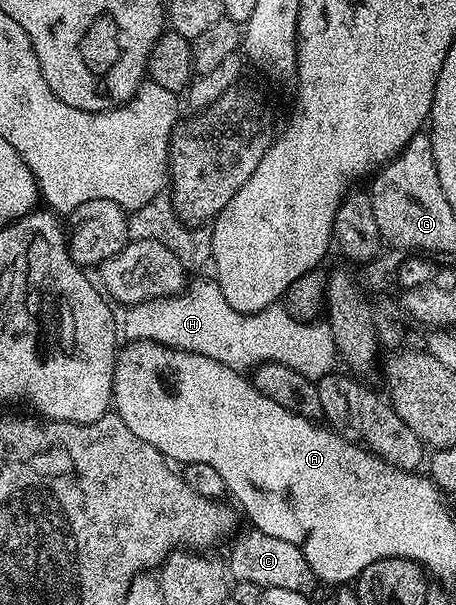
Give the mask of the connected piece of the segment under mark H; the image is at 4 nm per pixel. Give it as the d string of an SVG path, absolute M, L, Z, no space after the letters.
M209 281L196 283L191 287L192 284L180 294L168 295L165 299L146 299L142 303L131 304L125 310L128 312L124 315L123 338L128 341L145 339L151 343L176 347L179 351L198 353L202 357L210 357L210 361L218 361L241 373L251 372L260 363L281 363L290 365L290 369L298 369L302 377L318 381L322 376L331 375L337 370L336 346L327 322L297 319L284 305L273 305L255 313L236 311L226 301L219 283Z

